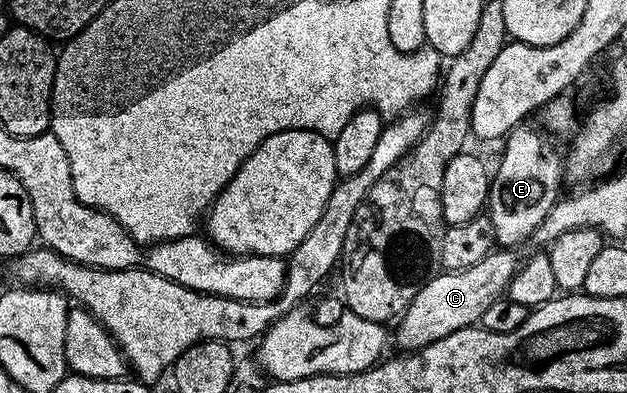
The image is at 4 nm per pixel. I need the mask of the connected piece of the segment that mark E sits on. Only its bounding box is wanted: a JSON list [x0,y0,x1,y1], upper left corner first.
[488,127,564,250]

